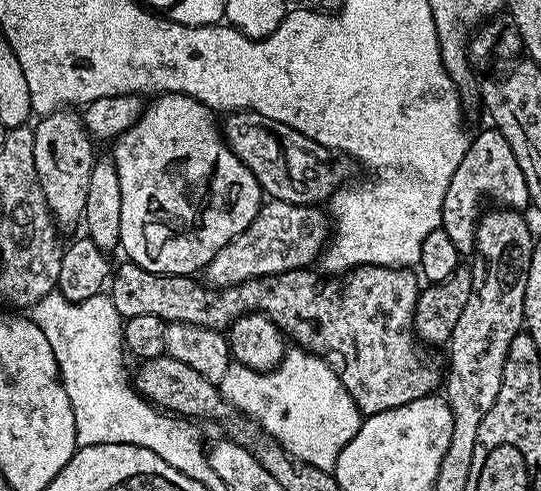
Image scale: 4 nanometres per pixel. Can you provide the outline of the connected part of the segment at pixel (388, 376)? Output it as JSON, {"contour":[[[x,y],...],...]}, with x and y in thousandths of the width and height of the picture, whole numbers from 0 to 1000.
{"contour":[[[231,534],[209,548],[207,568],[200,578],[200,601],[207,615],[213,617],[214,631],[227,648],[235,644],[250,644],[251,640],[281,640],[288,648],[320,656],[325,660],[360,660],[362,664],[377,664],[379,668],[399,668],[416,672],[423,668],[425,658],[436,648],[444,648],[460,635],[484,635],[495,648],[503,648],[503,656],[510,656],[510,664],[519,672],[549,707],[564,709],[567,717],[579,717],[582,725],[597,729],[608,727],[608,717],[619,717],[632,731],[632,749],[628,741],[628,764],[636,786],[643,794],[643,802],[651,811],[651,819],[658,819],[658,827],[669,837],[671,849],[693,847],[710,835],[725,835],[732,827],[747,827],[754,819],[769,819],[776,811],[793,807],[811,796],[813,784],[821,774],[821,758],[810,741],[787,717],[778,717],[774,695],[769,690],[765,676],[763,644],[769,631],[771,607],[776,593],[776,570],[758,546],[712,546],[710,542],[695,542],[693,538],[678,538],[673,546],[656,546],[638,556],[632,580],[625,578],[588,578],[590,556],[573,546],[549,546],[547,550],[532,550],[519,554],[508,562],[484,562],[479,570],[460,570],[449,578],[438,578],[427,587],[392,587],[383,582],[372,568],[359,562],[294,562],[288,554],[275,554],[246,534]]]}

